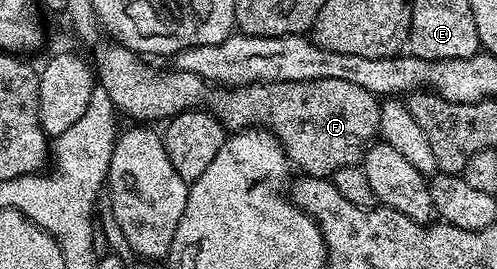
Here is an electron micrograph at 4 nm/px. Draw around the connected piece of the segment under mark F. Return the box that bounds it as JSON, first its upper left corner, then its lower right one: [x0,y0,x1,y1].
[79,20,380,178]

